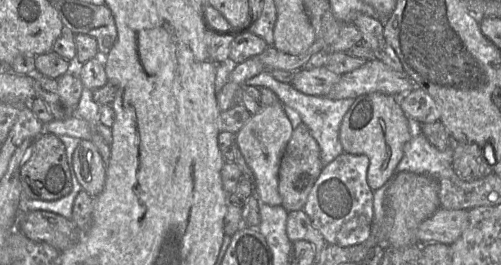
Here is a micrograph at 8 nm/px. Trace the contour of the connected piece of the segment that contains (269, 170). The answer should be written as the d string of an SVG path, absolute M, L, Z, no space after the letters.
M279 100L273 105L263 106L257 113L251 115L250 119L236 133L238 149L254 174L254 195L264 204L282 205L279 193L279 170L293 130L283 104Z

